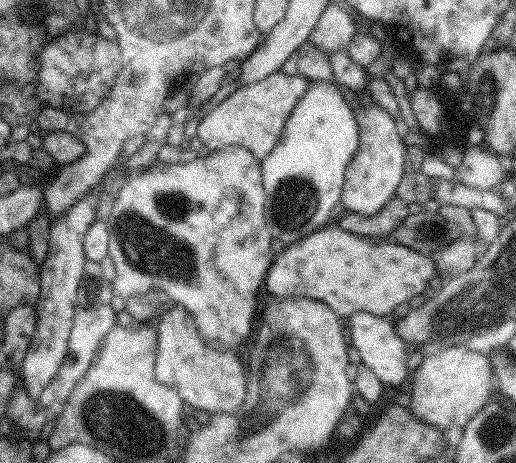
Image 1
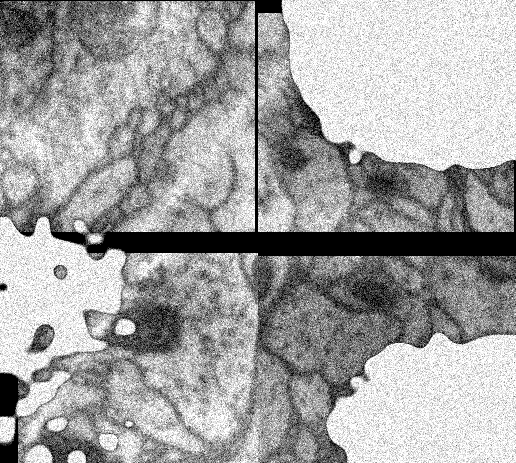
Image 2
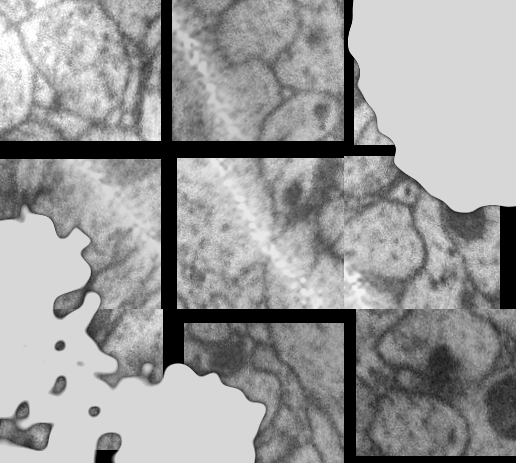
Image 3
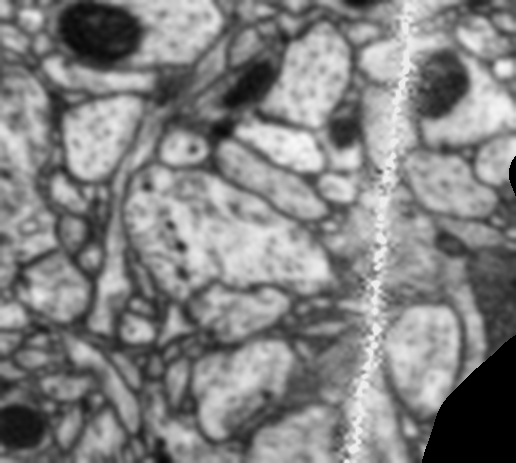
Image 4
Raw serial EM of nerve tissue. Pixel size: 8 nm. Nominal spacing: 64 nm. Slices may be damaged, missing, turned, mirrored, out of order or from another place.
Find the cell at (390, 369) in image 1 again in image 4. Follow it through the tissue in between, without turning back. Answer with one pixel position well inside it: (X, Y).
(283, 149)

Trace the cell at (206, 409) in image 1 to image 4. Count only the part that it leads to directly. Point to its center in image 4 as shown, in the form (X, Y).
(237, 317)

